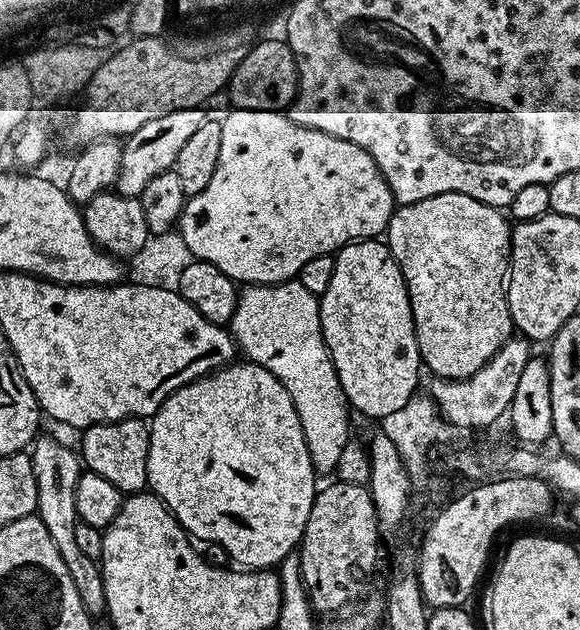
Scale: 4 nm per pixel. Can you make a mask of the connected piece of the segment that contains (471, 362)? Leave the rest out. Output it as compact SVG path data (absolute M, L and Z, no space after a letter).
M443 193L393 208L386 230L386 244L408 285L423 368L427 372L429 369L433 378L446 381L473 377L514 333L506 292L512 247L509 218L493 205L470 199L470 195Z

